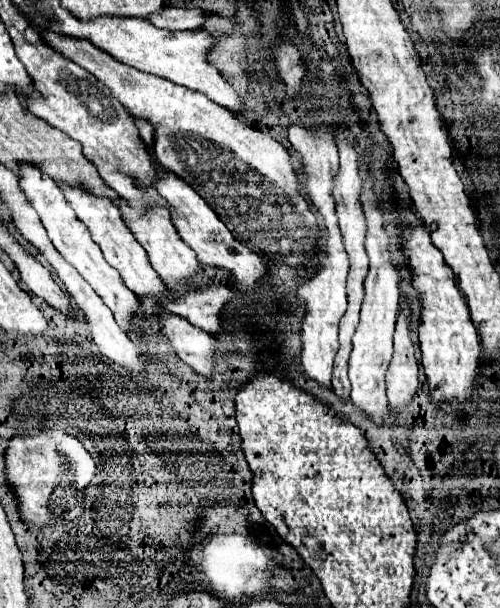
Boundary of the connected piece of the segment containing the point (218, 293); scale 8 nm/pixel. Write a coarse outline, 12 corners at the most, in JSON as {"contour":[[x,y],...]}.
{"contour":[[211,285],[161,301],[207,333],[223,329],[221,311],[235,289]]}

